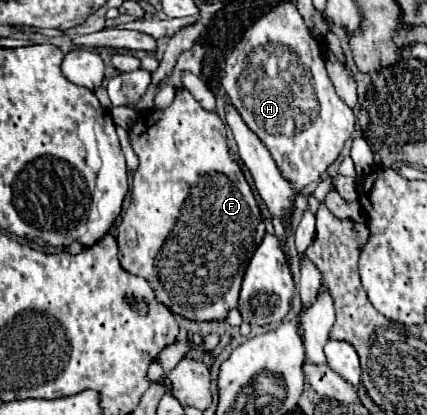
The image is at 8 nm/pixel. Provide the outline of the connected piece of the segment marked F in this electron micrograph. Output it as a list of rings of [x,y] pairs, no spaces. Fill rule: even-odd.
[[[177,88],[171,106],[141,114],[129,134],[141,164],[133,174],[131,204],[117,226],[121,266],[145,278],[155,298],[173,314],[195,322],[225,320],[227,312],[237,308],[243,274],[265,236],[265,224],[243,170],[229,156],[223,120],[217,112],[205,110],[187,88]],[[169,238],[173,238],[173,266],[159,266],[161,248],[165,248],[165,244],[167,248],[171,246],[171,242],[167,242]]]

